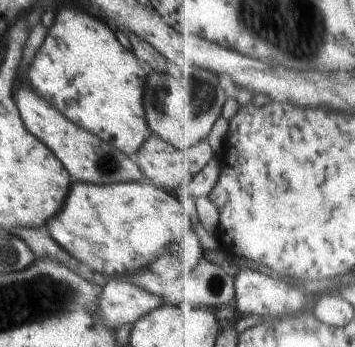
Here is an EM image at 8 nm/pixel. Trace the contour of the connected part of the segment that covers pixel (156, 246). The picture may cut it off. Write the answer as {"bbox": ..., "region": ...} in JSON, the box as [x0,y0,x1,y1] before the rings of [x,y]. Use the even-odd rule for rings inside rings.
{"bbox":[46,180,198,277],"region":[[[147,180],[140,182],[122,182],[117,184],[94,185],[73,181],[70,191],[56,215],[46,223],[48,235],[62,249],[74,256],[81,268],[89,272],[98,272],[106,277],[116,277],[137,273],[142,267],[149,266],[155,259],[164,256],[174,237],[194,235],[196,217],[198,216],[197,202],[190,200],[185,204],[175,194],[155,186]]]}

